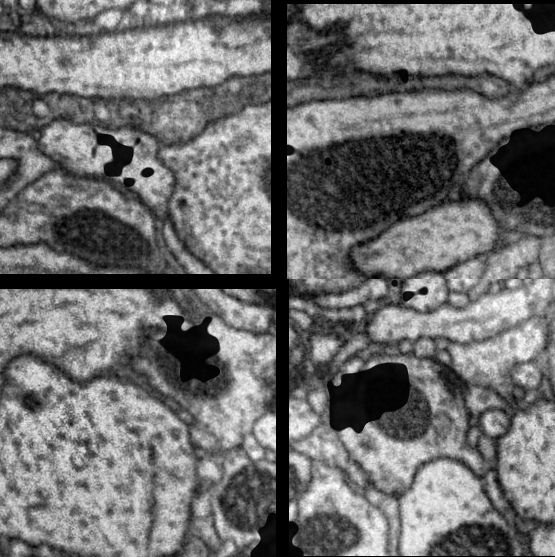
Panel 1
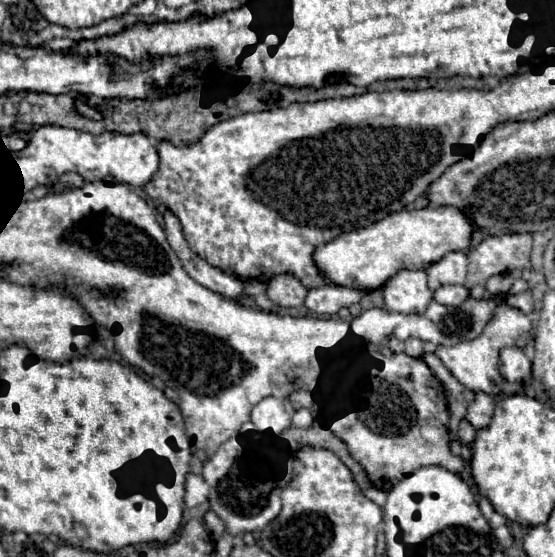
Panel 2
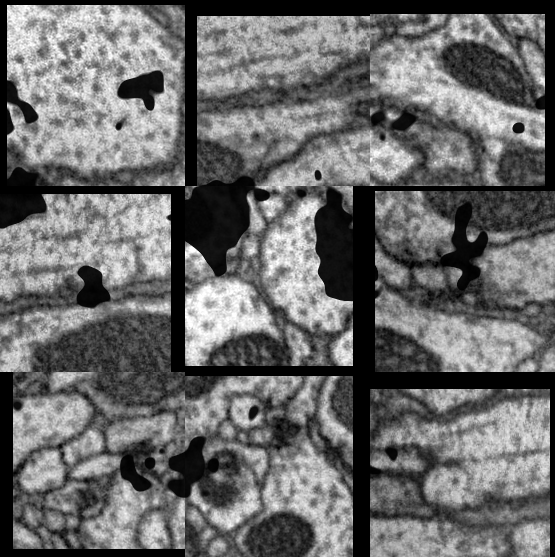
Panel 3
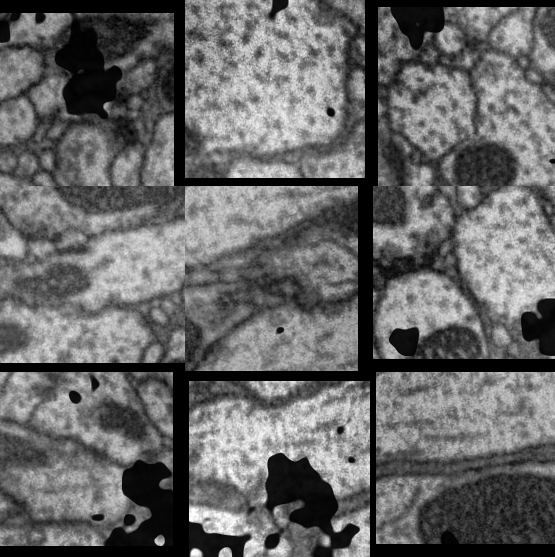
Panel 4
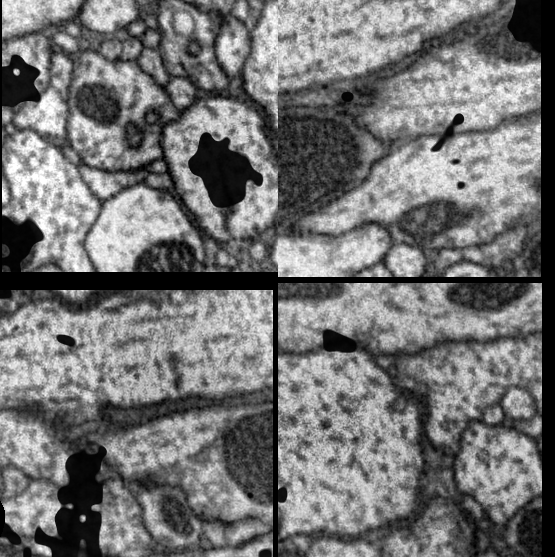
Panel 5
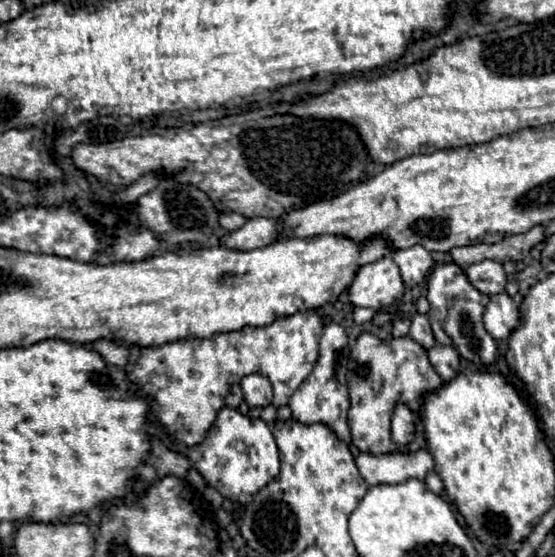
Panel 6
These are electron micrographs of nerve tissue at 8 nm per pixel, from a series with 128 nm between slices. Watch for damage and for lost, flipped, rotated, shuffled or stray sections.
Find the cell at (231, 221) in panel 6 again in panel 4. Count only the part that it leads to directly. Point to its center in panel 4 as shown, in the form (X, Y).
(41, 247)

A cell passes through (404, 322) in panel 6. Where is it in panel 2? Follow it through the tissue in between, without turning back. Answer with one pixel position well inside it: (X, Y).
(414, 348)

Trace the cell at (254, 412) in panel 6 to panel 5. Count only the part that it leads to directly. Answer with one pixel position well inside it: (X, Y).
(533, 428)

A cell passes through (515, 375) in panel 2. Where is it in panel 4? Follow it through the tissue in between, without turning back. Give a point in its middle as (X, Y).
(127, 168)

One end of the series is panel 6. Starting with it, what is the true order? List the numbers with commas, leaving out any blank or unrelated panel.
6, 5, 4, 3, 2, 1

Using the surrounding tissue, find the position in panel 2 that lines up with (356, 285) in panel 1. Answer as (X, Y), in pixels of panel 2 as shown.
(345, 287)

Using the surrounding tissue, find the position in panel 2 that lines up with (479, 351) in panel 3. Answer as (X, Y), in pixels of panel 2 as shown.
(290, 346)

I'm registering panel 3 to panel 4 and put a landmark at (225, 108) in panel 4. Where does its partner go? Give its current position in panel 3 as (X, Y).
(51, 121)

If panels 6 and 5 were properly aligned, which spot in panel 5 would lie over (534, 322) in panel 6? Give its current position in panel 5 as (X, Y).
(263, 45)

